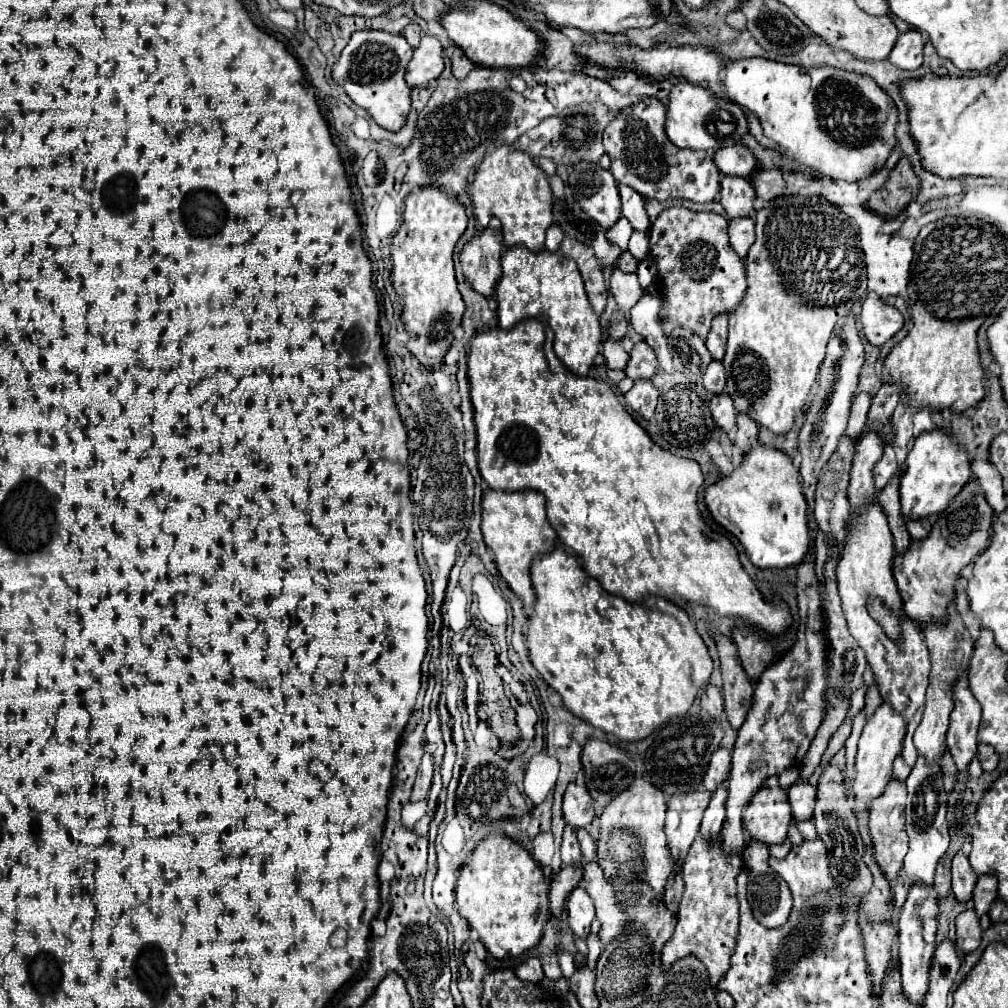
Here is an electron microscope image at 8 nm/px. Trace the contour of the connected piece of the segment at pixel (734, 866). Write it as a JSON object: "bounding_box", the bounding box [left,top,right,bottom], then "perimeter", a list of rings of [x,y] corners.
{"bounding_box":[661,832,743,988],"perimeter":[[[721,832],[717,838],[703,838],[697,834],[695,844],[691,844],[683,860],[683,896],[679,910],[675,914],[677,924],[671,938],[661,950],[661,970],[669,972],[673,964],[685,956],[699,958],[709,974],[709,984],[717,988],[717,982],[727,974],[731,966],[731,956],[735,952],[739,936],[739,904],[737,904],[737,874],[743,868],[741,854],[723,854]]]}

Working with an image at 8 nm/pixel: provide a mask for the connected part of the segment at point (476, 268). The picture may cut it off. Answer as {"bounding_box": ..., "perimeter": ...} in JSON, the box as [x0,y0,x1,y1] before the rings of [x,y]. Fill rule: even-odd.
{"bounding_box":[461,218,503,298],"perimeter":[[[493,218],[489,228],[477,234],[461,250],[461,266],[467,282],[485,298],[495,294],[495,286],[501,278],[501,250],[503,236],[499,220]]]}

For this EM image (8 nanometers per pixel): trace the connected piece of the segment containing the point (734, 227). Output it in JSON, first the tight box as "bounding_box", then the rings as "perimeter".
{"bounding_box":[729,218,755,258],"perimeter":[[[733,218],[729,220],[729,240],[733,250],[745,258],[751,244],[755,242],[755,232],[753,232],[753,220],[751,218]]]}

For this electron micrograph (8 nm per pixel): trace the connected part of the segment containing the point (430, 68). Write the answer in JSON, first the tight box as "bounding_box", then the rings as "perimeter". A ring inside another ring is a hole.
{"bounding_box":[405,36,443,88],"perimeter":[[[423,36],[421,44],[413,48],[413,56],[409,60],[405,82],[413,88],[419,84],[435,82],[443,72],[443,58],[441,58],[441,42],[433,36]]]}

